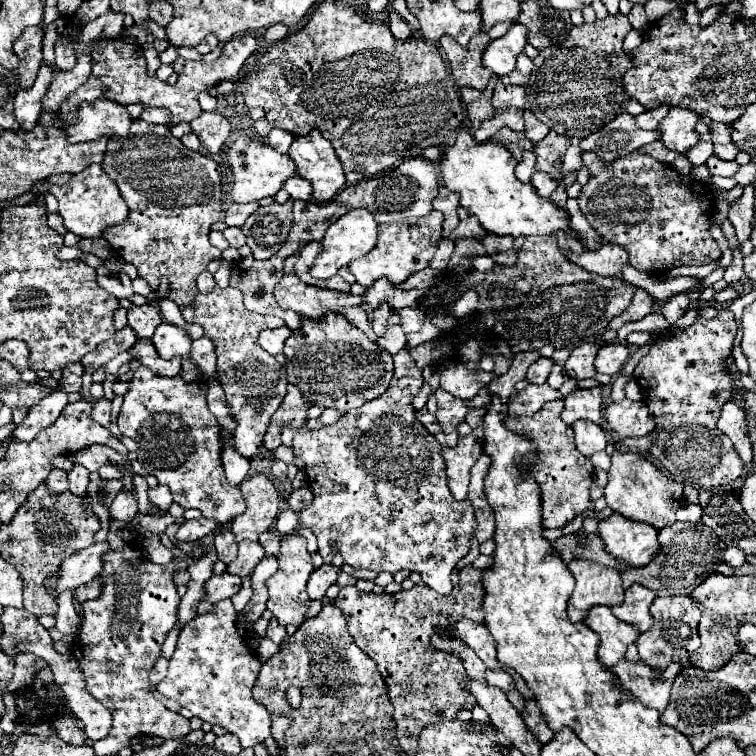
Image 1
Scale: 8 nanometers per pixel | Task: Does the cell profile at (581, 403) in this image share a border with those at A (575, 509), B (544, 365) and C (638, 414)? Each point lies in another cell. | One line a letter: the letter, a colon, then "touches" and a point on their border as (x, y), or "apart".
A: touches (561, 413)
B: apart
C: touches (604, 414)

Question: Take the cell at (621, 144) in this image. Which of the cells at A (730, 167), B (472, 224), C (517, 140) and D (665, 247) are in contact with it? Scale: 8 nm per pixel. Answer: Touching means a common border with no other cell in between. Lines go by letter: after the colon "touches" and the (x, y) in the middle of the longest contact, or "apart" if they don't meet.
A: apart
B: apart
C: apart
D: touches (625, 154)

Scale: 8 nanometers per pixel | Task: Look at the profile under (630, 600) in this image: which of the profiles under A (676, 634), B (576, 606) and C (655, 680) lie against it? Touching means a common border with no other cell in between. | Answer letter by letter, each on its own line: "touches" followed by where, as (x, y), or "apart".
A: touches (651, 616)
B: touches (622, 602)
C: apart

